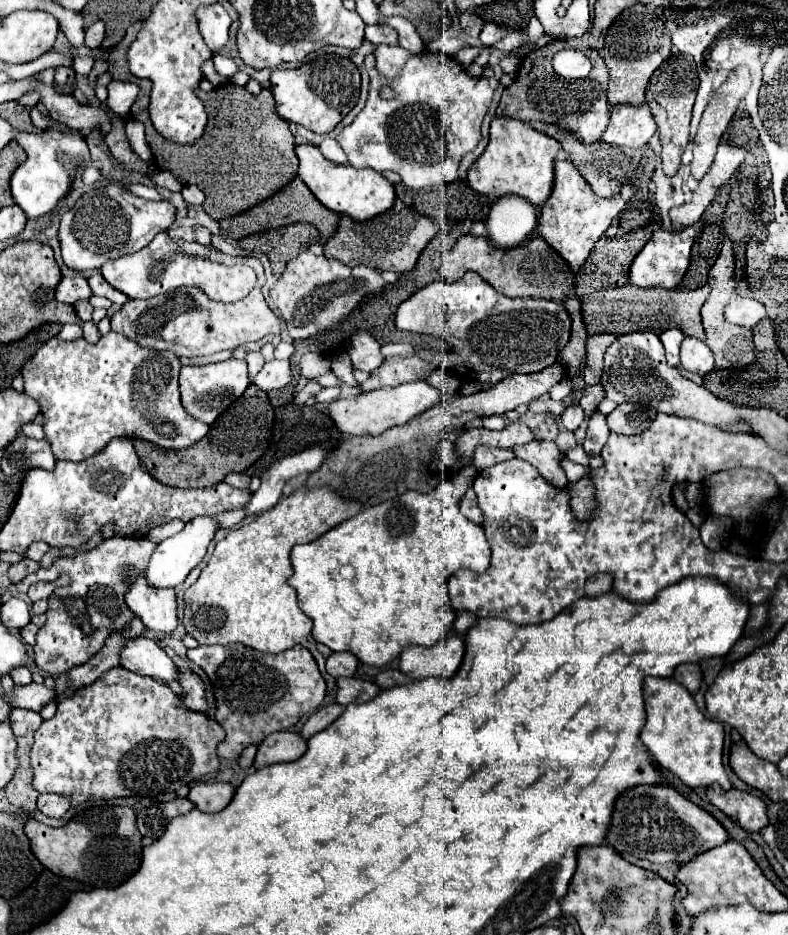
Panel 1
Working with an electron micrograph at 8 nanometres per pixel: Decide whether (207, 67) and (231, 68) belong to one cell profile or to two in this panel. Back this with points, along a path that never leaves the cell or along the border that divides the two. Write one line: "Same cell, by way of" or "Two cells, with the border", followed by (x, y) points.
Two cells, with the border (212, 59), (216, 72), (218, 72), (220, 76), (225, 76), (228, 79)

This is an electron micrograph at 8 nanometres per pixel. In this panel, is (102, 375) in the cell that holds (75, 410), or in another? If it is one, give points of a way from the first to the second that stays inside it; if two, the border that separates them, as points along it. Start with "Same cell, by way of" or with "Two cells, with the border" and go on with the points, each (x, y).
Same cell, by way of (87, 392)

